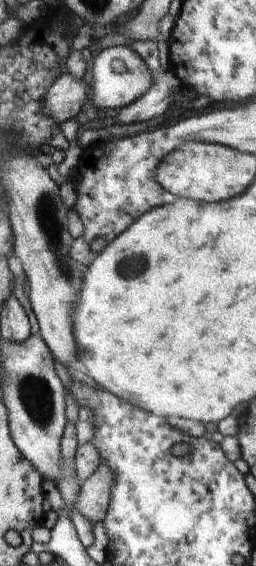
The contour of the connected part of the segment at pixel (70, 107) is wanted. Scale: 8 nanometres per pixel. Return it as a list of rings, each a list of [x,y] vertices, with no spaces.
[[[68,71],[56,77],[42,99],[41,103],[45,104],[42,116],[57,123],[76,117],[90,91],[87,78],[88,76],[79,81]]]

